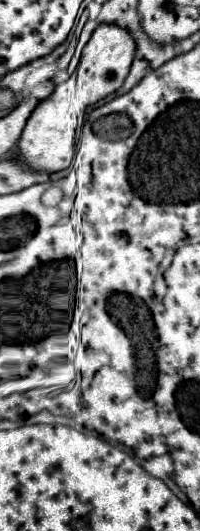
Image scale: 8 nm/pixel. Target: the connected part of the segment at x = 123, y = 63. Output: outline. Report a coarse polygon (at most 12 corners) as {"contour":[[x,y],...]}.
{"contour":[[101,23],[75,73],[17,143],[31,169],[67,169],[89,103],[129,75],[135,39]]}

